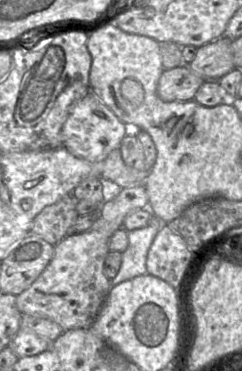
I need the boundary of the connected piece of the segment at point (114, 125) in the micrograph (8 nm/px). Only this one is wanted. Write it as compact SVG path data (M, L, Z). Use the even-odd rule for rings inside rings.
M91 92L73 106L62 127L63 147L72 154L91 162L102 161L112 150L120 149L125 136L125 123Z

